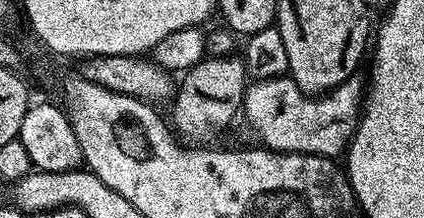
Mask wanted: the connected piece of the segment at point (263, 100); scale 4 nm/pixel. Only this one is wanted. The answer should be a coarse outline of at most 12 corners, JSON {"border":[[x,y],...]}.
{"border":[[289,75],[244,92],[244,114],[276,152],[341,157],[359,109],[329,108]]}

